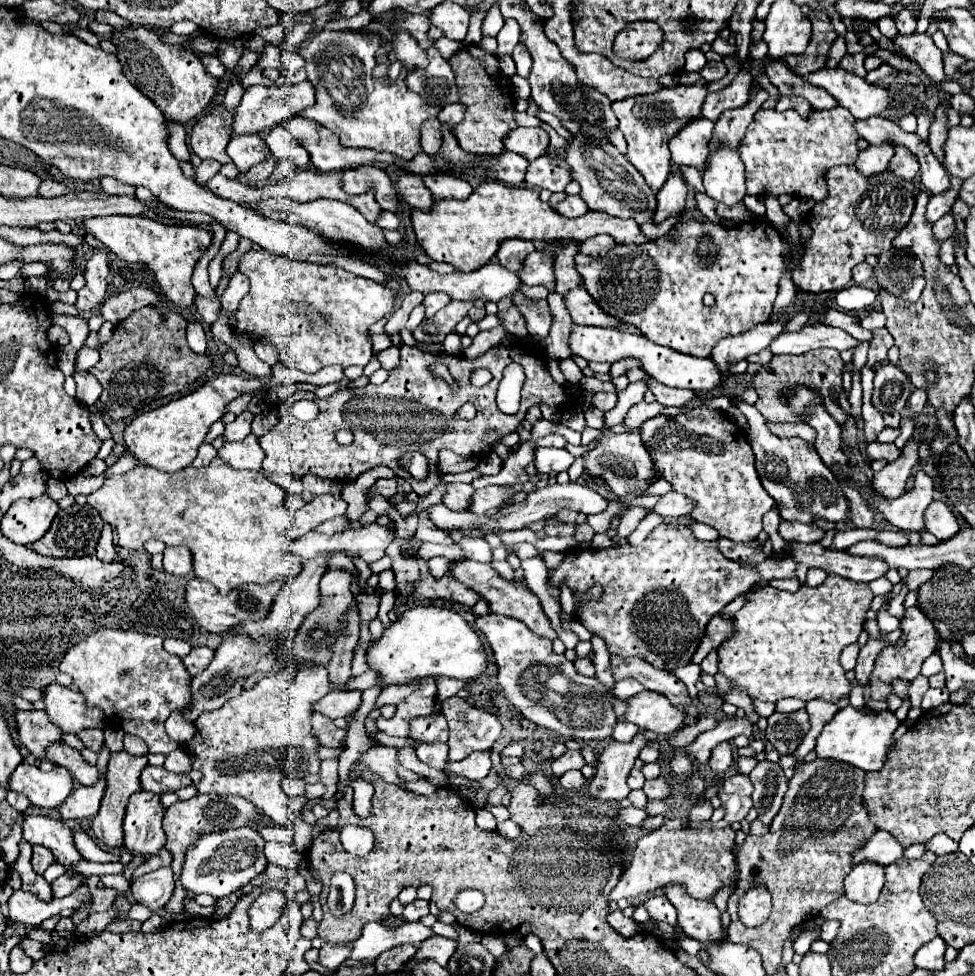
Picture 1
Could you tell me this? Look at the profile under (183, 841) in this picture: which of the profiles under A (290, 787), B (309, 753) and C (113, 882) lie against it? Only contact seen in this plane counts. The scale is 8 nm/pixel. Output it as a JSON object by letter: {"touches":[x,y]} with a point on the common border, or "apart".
{"A":"apart","B":{"touches":[240,796]},"C":"apart"}

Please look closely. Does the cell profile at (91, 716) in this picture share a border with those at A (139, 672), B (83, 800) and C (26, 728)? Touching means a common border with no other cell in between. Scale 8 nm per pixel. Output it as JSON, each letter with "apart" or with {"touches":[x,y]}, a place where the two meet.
{"A":{"touches":[93,707]},"B":"apart","C":{"touches":[52,723]}}

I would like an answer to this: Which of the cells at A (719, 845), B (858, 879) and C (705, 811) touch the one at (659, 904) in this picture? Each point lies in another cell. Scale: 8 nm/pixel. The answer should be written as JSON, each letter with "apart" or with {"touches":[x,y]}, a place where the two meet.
{"A":{"touches":[650,893]},"B":"apart","C":"apart"}

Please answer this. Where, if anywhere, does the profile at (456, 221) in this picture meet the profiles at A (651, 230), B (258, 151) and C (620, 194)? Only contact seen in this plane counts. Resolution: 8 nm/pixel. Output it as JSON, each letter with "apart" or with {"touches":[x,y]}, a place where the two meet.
{"A":{"touches":[643,233]},"B":"apart","C":{"touches":[614,216]}}

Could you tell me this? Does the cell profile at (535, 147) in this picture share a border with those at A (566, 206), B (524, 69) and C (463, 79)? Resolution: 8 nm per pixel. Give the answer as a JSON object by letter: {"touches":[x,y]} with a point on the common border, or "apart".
{"A":"apart","B":"apart","C":{"touches":[506,136]}}

